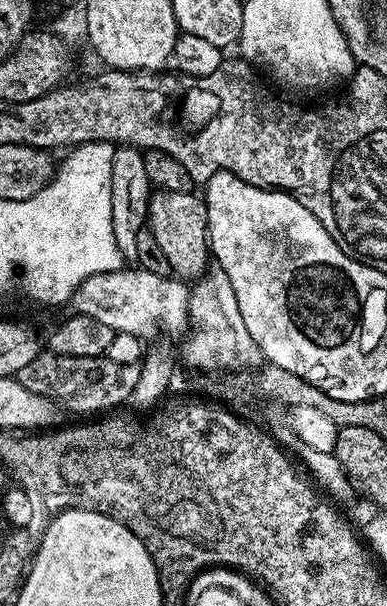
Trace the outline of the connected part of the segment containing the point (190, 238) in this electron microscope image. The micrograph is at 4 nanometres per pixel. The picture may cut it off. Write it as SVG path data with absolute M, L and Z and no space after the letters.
M156 190L149 200L147 230L154 232L166 260L170 260L172 274L184 280L195 280L204 274L210 262L208 241L208 206L195 193Z

